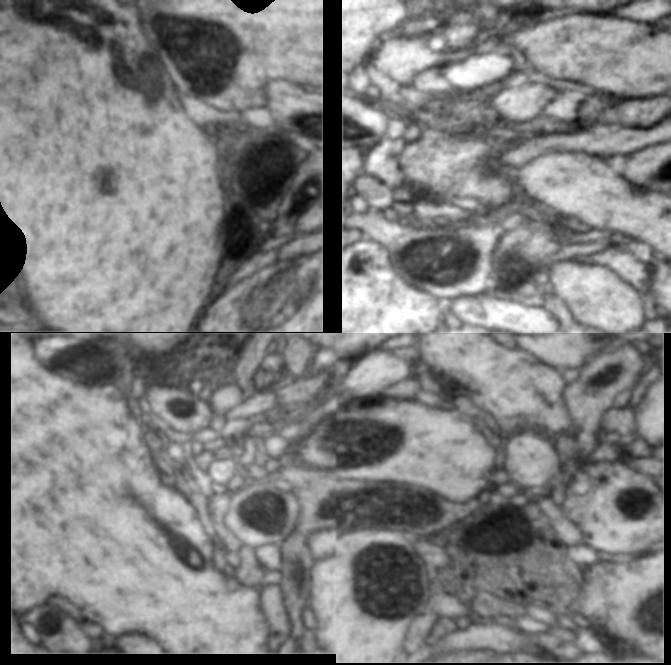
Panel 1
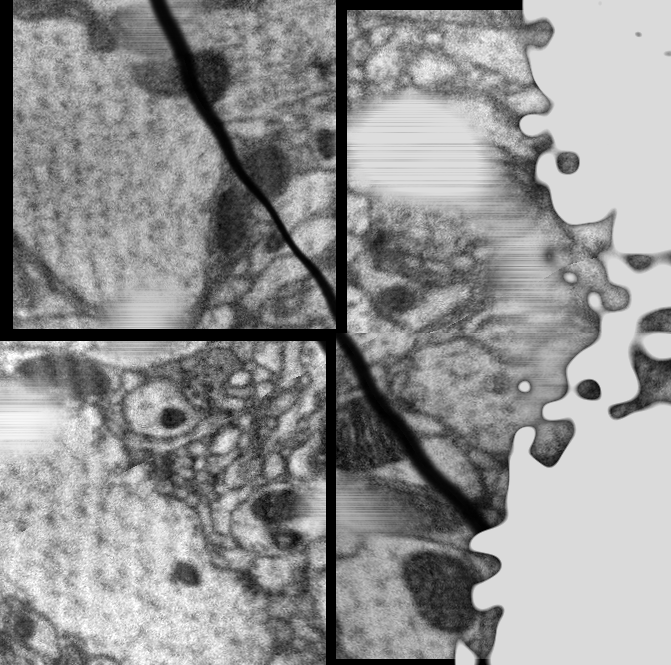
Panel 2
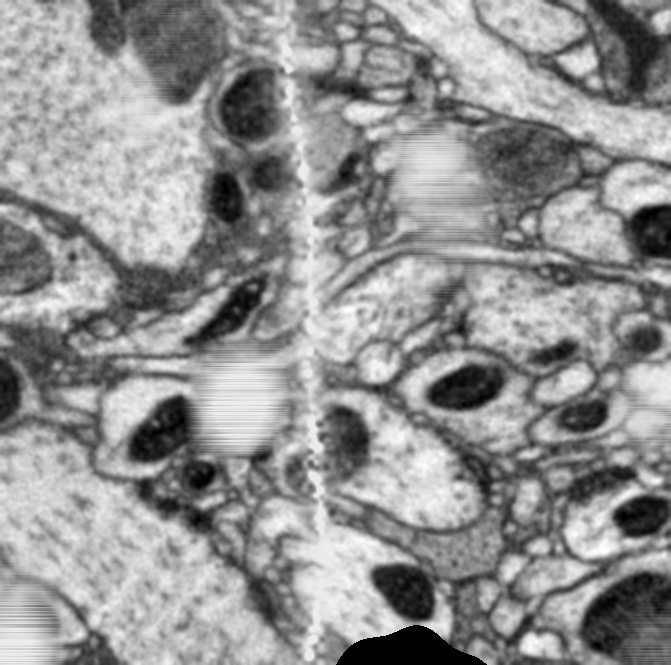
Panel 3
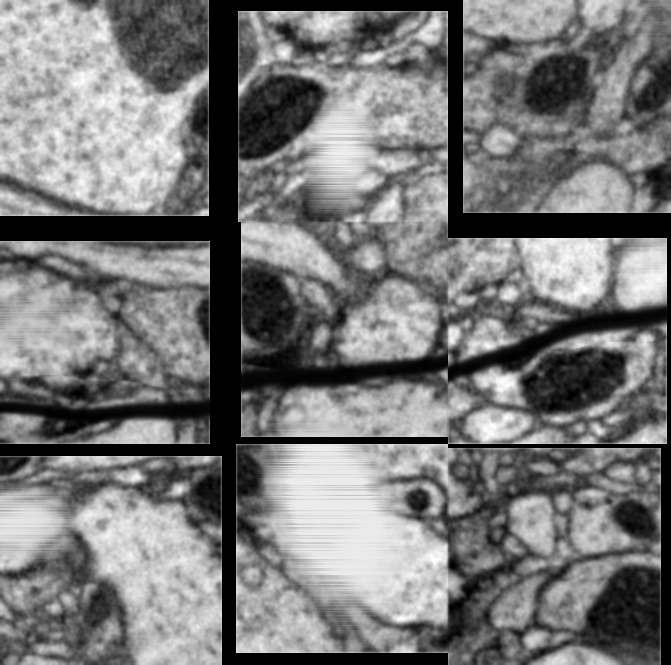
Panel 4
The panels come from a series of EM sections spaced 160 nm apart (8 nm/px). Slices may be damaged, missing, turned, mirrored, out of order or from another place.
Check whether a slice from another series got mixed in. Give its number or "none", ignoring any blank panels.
none

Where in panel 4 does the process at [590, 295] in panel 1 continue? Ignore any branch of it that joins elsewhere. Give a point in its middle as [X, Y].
[566, 251]

